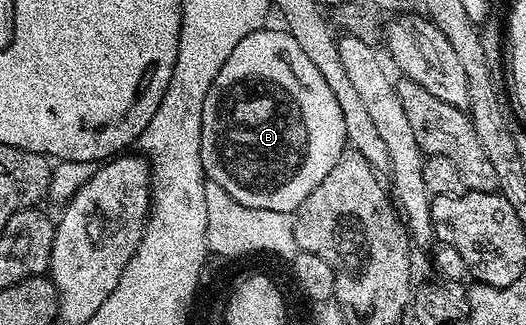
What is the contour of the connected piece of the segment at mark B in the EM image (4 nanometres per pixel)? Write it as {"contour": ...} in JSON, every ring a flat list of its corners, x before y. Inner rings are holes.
{"contour":[[273,26,240,38,228,62,220,66,208,98,204,98,200,158,207,177,244,206,293,214,300,202,328,178,328,170,336,166,347,148,344,114,340,114,336,94,328,90,320,70,300,50,300,42,285,30,277,32]]}

